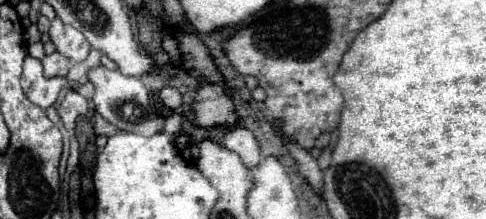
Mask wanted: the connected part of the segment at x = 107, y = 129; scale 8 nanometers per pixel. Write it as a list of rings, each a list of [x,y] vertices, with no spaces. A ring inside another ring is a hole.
[[[98,112],[94,114],[94,130],[96,130],[96,134],[102,134],[102,136],[116,134],[116,128],[110,122],[106,122]]]

